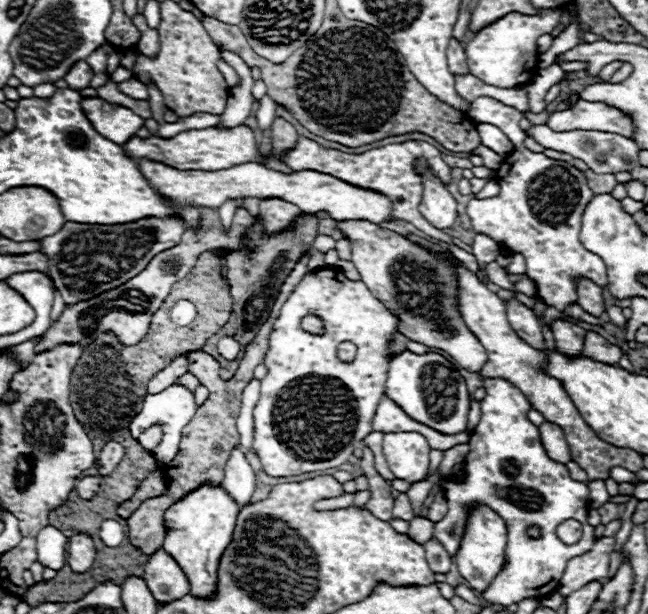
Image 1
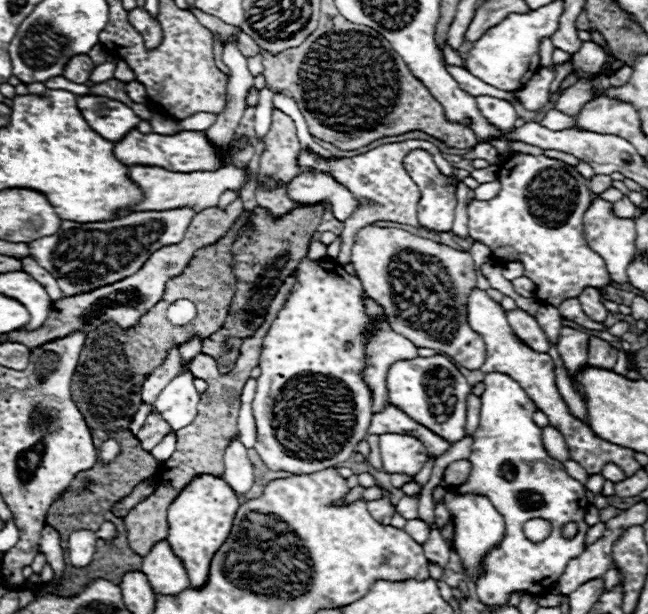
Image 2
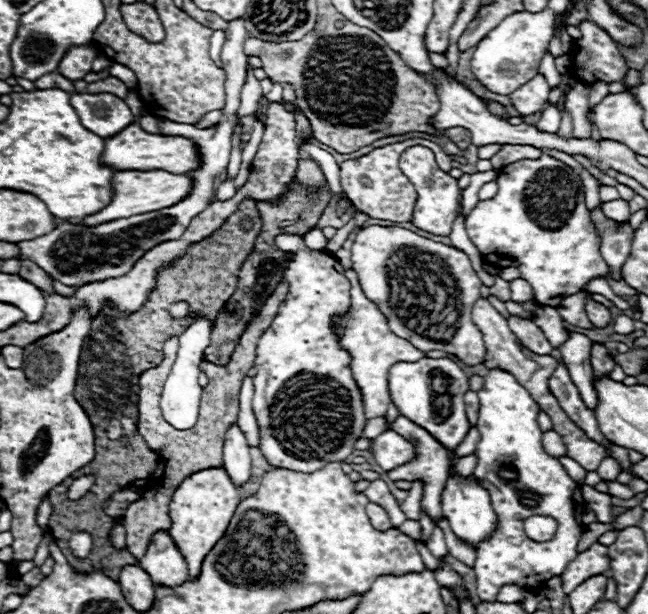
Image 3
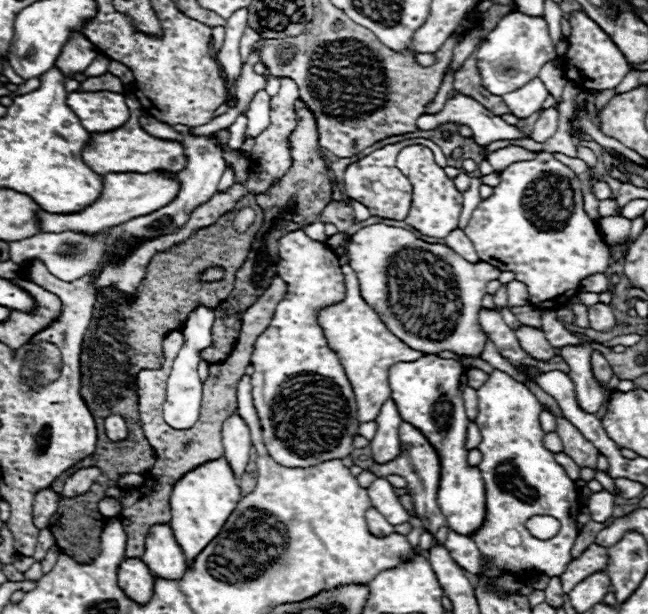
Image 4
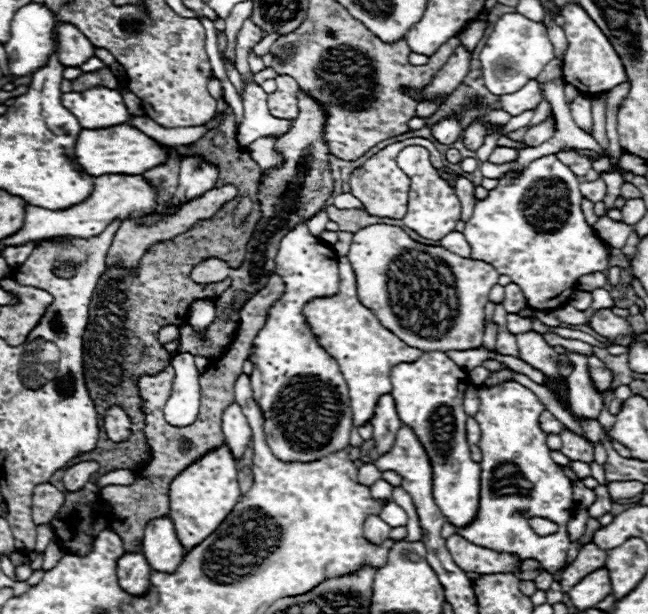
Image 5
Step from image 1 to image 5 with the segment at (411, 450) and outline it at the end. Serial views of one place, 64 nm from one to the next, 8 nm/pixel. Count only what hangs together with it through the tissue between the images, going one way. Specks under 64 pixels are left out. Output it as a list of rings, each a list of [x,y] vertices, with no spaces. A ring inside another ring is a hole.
[[[386,394],[384,398],[380,398],[380,404],[376,406],[376,414],[372,416],[372,428],[374,428],[374,442],[376,442],[376,450],[380,456],[388,454],[394,446],[396,440],[396,432],[402,426],[394,398],[390,394]]]

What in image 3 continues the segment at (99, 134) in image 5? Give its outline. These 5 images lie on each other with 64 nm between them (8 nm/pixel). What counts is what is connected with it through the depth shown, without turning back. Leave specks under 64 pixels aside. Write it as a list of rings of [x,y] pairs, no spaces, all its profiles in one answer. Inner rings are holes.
[[[132,92],[128,94],[126,102],[132,108],[132,112],[136,114],[136,122],[130,124],[120,134],[106,138],[106,142],[108,142],[108,150],[104,150],[106,164],[116,166],[118,170],[168,170],[174,174],[186,174],[200,166],[200,152],[198,152],[198,146],[194,140],[188,140],[184,136],[162,136],[162,134],[144,132],[138,124],[142,102]]]

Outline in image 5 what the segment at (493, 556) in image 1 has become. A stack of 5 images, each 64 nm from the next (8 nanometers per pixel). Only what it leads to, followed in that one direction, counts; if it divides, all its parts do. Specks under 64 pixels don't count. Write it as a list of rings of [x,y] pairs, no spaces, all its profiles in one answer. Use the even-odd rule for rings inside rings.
[[[424,352],[416,362],[394,366],[390,382],[400,420],[416,430],[416,436],[424,442],[428,456],[432,458],[436,474],[432,494],[436,498],[436,506],[440,506],[452,526],[466,528],[478,516],[480,506],[480,466],[470,458],[466,442],[468,416],[462,406],[464,390],[468,386],[466,370],[454,364],[444,352]]]

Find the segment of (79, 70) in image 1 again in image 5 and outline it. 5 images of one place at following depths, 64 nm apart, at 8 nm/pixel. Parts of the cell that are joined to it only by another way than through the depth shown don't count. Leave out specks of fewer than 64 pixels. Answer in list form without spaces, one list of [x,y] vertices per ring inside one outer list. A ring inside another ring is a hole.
[[[68,22],[62,24],[58,34],[60,34],[58,58],[64,68],[82,66],[88,58],[94,56],[94,46],[74,24],[68,24]]]

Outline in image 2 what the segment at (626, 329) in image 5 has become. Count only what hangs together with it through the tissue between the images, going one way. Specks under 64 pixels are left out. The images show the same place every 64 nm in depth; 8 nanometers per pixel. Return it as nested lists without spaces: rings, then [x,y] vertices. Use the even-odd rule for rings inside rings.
[[[592,286],[584,288],[584,290],[580,292],[578,300],[580,300],[580,304],[582,304],[582,310],[584,310],[592,320],[604,322],[604,318],[608,316],[608,310],[604,308],[604,304],[602,304],[602,300],[600,300],[600,290],[598,290],[598,288],[592,288]]]

